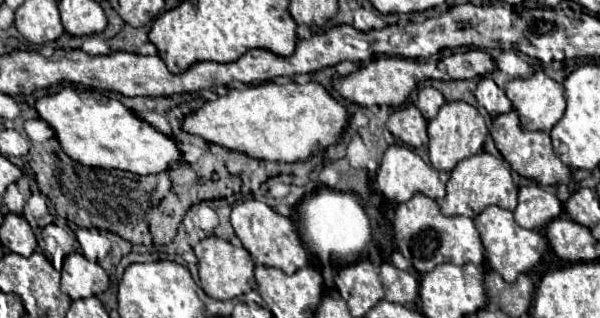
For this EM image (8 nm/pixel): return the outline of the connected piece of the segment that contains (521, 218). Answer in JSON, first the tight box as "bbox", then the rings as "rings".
{"bbox":[515,184,563,230],"rings":[[[537,184],[523,186],[519,190],[519,204],[515,208],[515,222],[529,230],[541,230],[551,220],[561,216],[563,206],[555,194],[543,190]]]}

